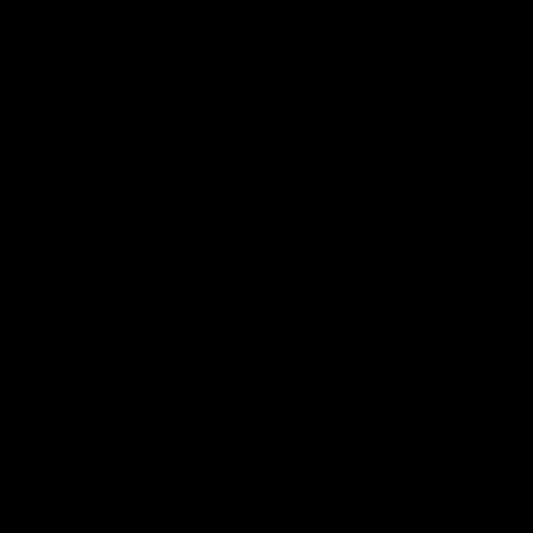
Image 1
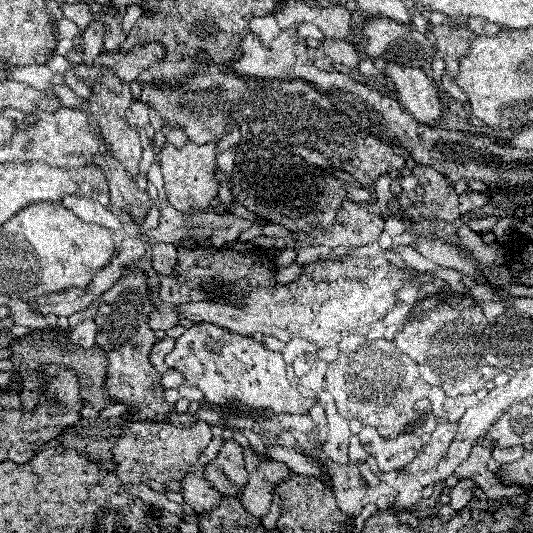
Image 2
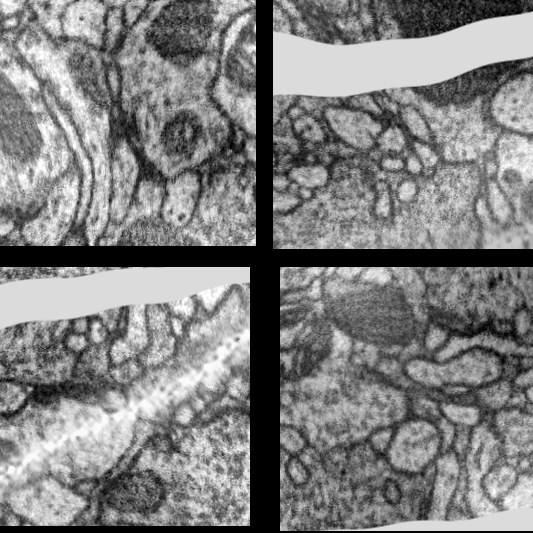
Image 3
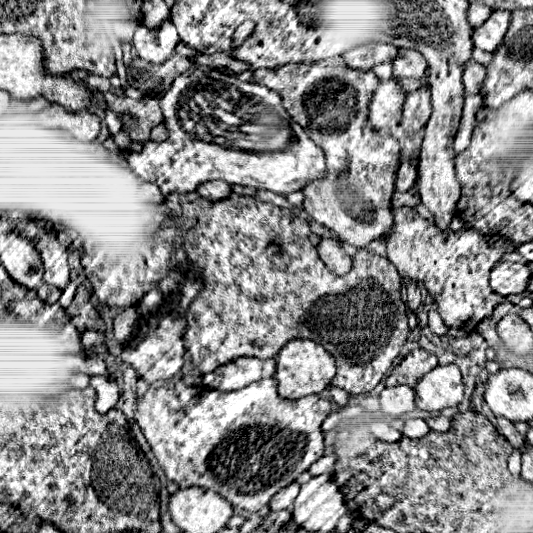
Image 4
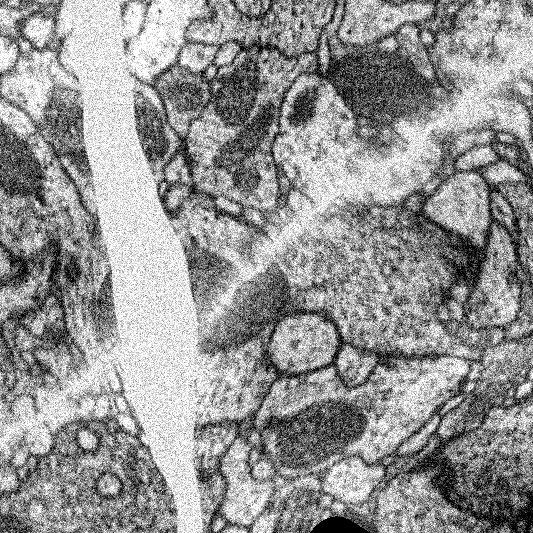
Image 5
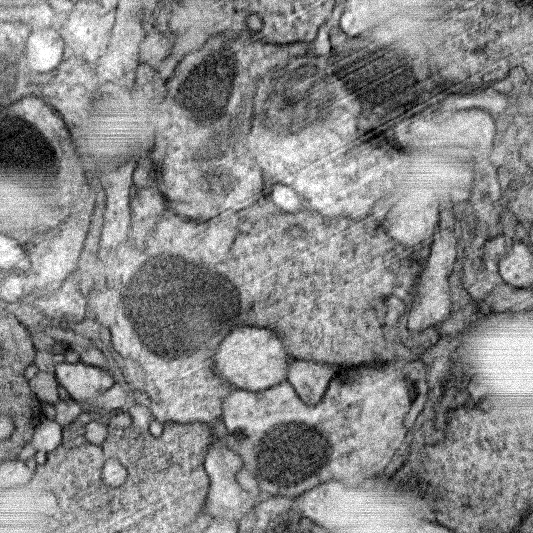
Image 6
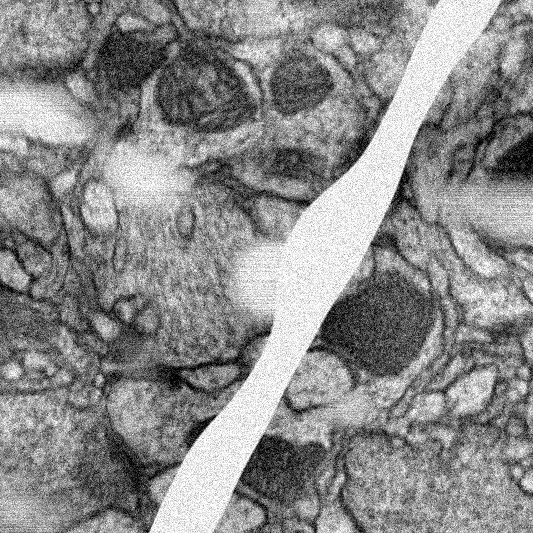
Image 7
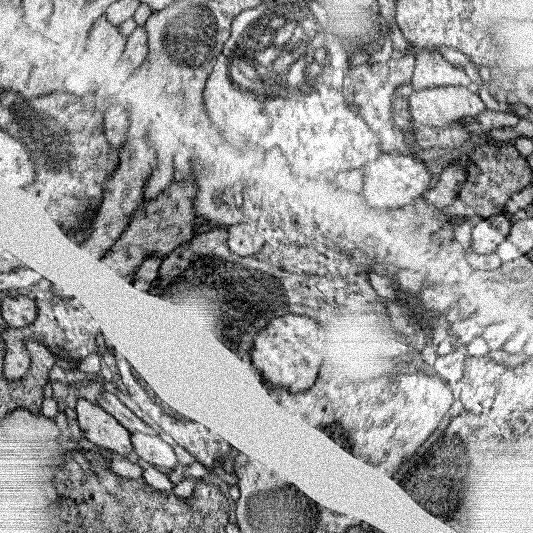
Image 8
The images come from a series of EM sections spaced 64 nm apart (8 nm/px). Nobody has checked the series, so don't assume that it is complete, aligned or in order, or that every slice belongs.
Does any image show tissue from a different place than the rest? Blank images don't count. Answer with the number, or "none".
2

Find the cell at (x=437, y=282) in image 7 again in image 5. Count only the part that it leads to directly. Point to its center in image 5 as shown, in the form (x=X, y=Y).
(x=66, y=112)

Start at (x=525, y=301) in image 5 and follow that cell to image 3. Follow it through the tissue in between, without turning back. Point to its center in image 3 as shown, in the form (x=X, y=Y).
(x=162, y=341)

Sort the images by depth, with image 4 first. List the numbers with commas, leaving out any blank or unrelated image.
4, 8, 7, 3, 6, 5

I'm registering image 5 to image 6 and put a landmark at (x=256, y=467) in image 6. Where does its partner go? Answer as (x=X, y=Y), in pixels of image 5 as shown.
(x=276, y=456)

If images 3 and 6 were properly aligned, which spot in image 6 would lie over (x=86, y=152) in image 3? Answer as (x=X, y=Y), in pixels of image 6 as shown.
(x=102, y=187)

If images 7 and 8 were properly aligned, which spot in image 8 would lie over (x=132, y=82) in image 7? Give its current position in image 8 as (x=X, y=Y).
(x=354, y=55)

